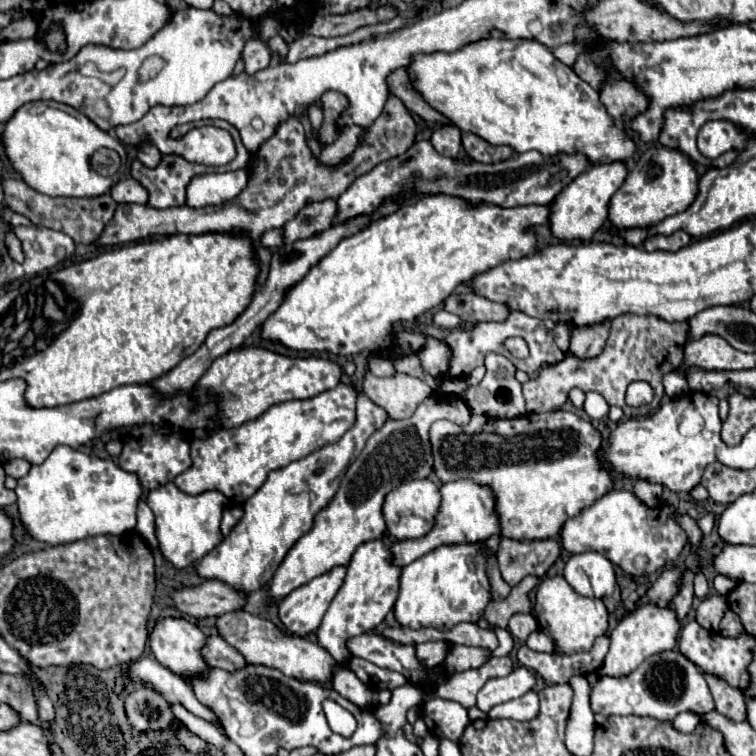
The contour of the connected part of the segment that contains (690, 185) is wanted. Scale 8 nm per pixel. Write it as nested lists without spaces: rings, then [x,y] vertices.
[[[650,148],[634,164],[624,184],[616,190],[608,204],[608,220],[620,230],[650,228],[664,218],[684,212],[698,194],[698,174],[688,156],[672,148]]]

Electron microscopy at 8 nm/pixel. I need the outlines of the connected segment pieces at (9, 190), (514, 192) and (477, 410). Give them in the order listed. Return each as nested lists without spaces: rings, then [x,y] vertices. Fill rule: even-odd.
[[[4,160],[2,166],[2,188],[4,188],[4,204],[8,210],[24,214],[32,220],[36,226],[46,226],[52,230],[62,230],[64,234],[72,236],[76,244],[92,244],[102,234],[104,226],[110,222],[116,210],[116,202],[110,198],[110,194],[96,196],[96,198],[50,198],[44,196],[24,184],[24,180],[8,166]]]
[[[420,140],[414,142],[404,156],[390,158],[378,164],[368,174],[356,178],[352,186],[338,198],[340,208],[334,222],[344,222],[358,214],[372,214],[384,202],[384,198],[398,198],[406,188],[414,188],[416,192],[424,194],[452,194],[472,204],[492,202],[504,208],[526,204],[550,204],[556,194],[560,194],[578,174],[582,174],[590,166],[592,162],[588,160],[588,156],[580,156],[580,152],[572,156],[568,156],[566,152],[560,152],[560,156],[540,156],[540,152],[524,152],[512,154],[508,160],[496,164],[464,164],[458,158],[440,156],[440,152],[432,148],[430,140]]]
[[[488,354],[486,356],[486,376],[478,386],[468,386],[460,398],[468,404],[472,414],[486,414],[492,418],[516,418],[526,414],[526,404],[522,398],[522,384],[514,378],[516,368],[508,358],[502,354]]]

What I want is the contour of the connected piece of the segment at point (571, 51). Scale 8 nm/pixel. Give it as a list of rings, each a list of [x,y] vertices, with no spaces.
[[[564,44],[564,46],[554,48],[552,54],[554,54],[558,60],[562,60],[566,66],[572,66],[574,60],[576,60],[576,56],[582,52],[582,48],[584,48],[582,44]]]

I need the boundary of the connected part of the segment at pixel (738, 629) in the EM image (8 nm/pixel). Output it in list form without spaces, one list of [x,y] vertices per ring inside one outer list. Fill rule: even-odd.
[[[726,610],[720,622],[720,634],[724,636],[740,636],[744,632],[740,618],[732,610]]]

